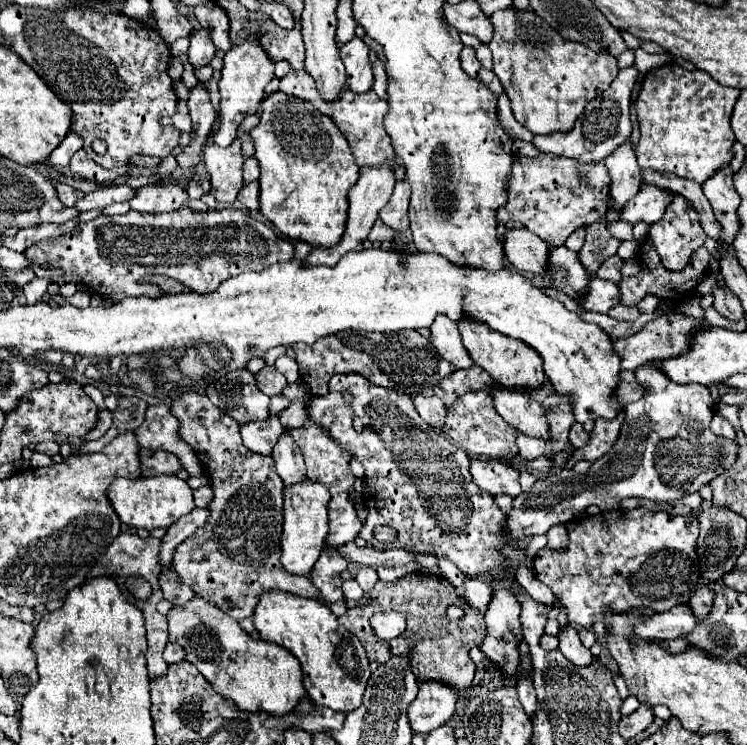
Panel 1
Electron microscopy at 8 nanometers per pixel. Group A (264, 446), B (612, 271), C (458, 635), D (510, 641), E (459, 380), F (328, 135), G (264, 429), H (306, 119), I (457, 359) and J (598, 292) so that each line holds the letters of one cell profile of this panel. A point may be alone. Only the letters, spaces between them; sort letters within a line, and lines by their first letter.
A G
B
C
D
E
F H
I
J

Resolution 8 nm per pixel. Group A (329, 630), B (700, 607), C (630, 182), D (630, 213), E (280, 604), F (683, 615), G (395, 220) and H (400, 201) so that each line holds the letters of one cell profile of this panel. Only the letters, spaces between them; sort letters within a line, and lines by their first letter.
A E
B
C
D
F
G H

